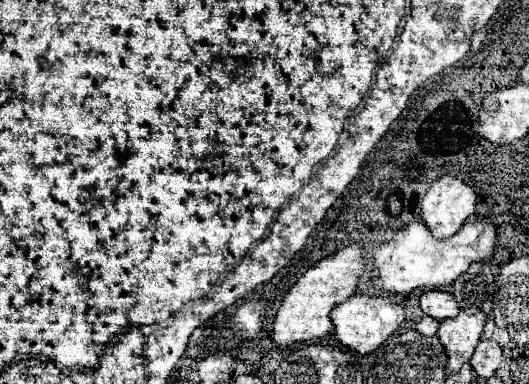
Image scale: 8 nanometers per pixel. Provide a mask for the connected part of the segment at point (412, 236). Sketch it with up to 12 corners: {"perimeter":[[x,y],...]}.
{"perimeter":[[484,218],[446,240],[420,220],[376,250],[382,292],[450,286],[498,238]]}

